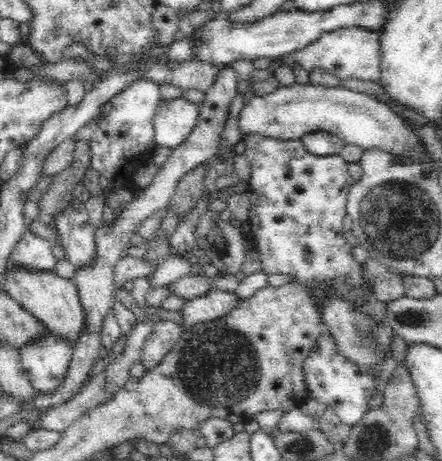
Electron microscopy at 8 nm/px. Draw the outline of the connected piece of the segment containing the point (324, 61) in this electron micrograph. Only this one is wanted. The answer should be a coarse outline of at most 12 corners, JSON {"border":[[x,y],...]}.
{"border":[[355,26],[273,59],[377,82],[380,37]]}

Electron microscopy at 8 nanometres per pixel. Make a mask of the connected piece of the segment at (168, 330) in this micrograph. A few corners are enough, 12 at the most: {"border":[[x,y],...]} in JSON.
{"border":[[156,320],[140,361],[154,368],[180,341],[181,327]]}

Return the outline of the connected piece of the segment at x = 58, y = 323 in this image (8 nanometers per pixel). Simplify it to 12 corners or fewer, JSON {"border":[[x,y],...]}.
{"border":[[4,272],[3,287],[76,347],[89,322],[76,284],[51,272]]}

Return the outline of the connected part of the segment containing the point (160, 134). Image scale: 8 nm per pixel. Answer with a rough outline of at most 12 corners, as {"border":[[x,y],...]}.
{"border":[[185,96],[160,100],[155,144],[176,148],[190,134],[198,106]]}

